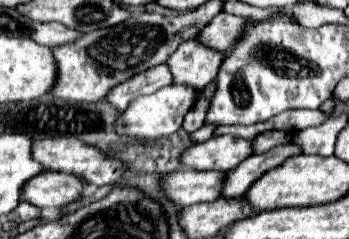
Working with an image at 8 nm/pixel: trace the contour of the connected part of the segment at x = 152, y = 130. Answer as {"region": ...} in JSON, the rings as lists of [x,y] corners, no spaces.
{"region":[[[179,84],[165,86],[165,88],[157,90],[155,94],[135,98],[129,104],[129,108],[115,120],[115,132],[119,136],[131,136],[131,138],[141,138],[141,140],[157,140],[163,136],[171,136],[181,128],[183,118],[193,104],[195,104],[193,88],[185,88]]]}

